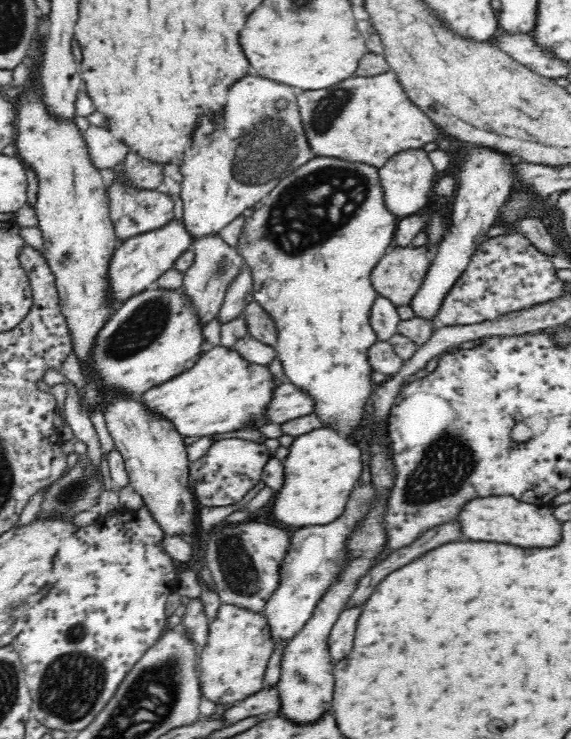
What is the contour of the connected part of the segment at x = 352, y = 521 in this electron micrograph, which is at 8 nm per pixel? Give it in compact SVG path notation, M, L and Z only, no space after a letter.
M372 482L358 484L353 490L354 494L346 503L340 518L334 519L327 525L301 527L292 532L290 548L284 557L281 566L281 581L279 587L270 595L263 615L270 627L270 637L276 643L290 640L302 630L308 618L312 616L318 600L334 582L336 574L342 572L348 557L344 556L344 546L348 534L356 528L356 524L370 512L375 503L376 487Z

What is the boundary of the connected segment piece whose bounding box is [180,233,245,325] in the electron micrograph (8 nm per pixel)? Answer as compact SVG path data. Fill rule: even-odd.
M218 233L196 239L192 250L196 253L196 260L194 266L190 266L184 273L183 286L180 290L194 303L201 323L205 325L213 318L217 318L224 304L226 290L240 268L245 266L245 261L238 250L226 244Z

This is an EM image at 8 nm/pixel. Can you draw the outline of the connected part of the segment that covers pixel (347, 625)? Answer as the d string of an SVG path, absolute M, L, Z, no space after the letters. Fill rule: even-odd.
M360 604L360 606L350 606L350 608L344 609L334 623L328 641L334 663L350 654L352 642L354 642L354 630L356 630L363 606L364 604Z

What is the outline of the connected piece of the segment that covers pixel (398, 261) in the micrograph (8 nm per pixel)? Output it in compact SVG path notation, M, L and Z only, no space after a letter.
M390 248L374 267L370 280L378 296L392 301L396 308L411 306L422 287L432 257L422 248Z

